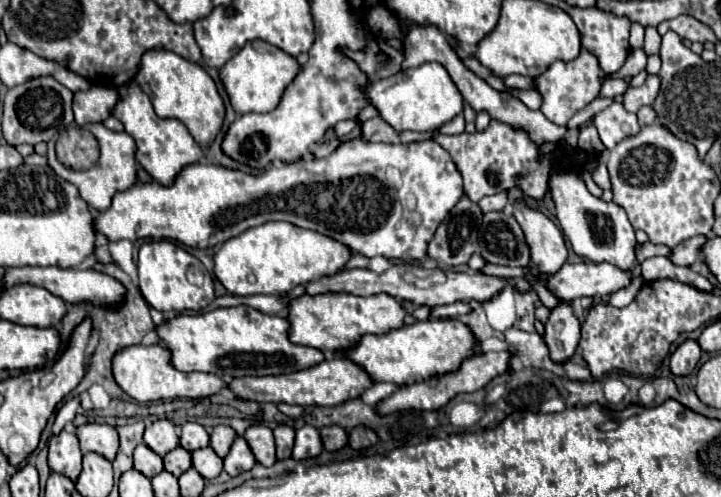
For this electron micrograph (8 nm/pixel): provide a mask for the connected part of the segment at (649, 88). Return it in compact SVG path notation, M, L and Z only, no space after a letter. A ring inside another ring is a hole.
M649 75L641 87L629 87L623 93L623 107L631 113L637 113L641 107L653 105L657 93L659 93L659 77Z

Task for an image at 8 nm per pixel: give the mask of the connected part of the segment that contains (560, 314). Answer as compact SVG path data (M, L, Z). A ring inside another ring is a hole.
M561 303L551 309L551 317L545 325L545 343L549 345L551 359L563 363L571 359L581 339L581 325L573 315L571 305Z

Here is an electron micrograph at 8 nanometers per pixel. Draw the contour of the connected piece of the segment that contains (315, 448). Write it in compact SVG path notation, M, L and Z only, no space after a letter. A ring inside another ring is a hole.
M305 425L297 429L295 433L295 447L293 447L293 459L309 459L317 457L323 451L323 443L319 437L319 431L311 425Z

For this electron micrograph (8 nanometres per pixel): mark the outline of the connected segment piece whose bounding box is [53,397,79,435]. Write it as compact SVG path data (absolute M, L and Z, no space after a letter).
M73 397L73 399L69 399L67 403L63 403L63 407L57 411L57 419L55 419L55 425L53 425L53 433L55 433L55 435L57 435L67 423L73 421L77 409L79 409L79 397Z

